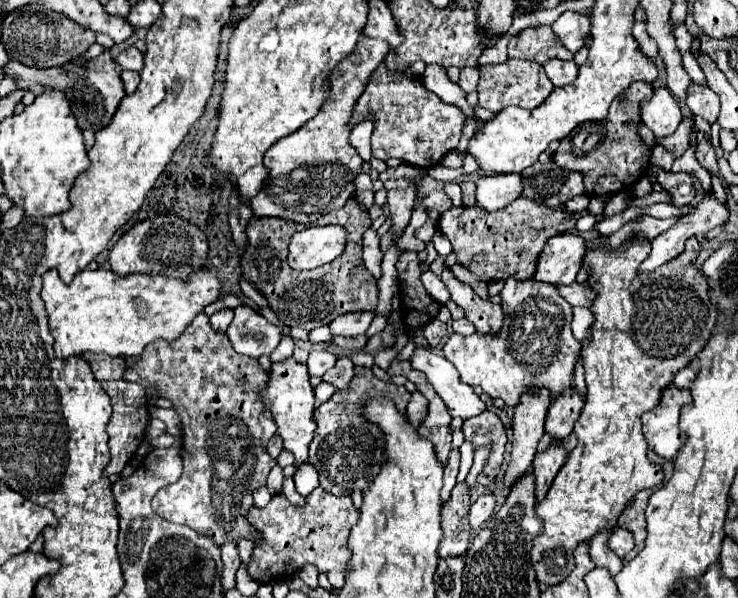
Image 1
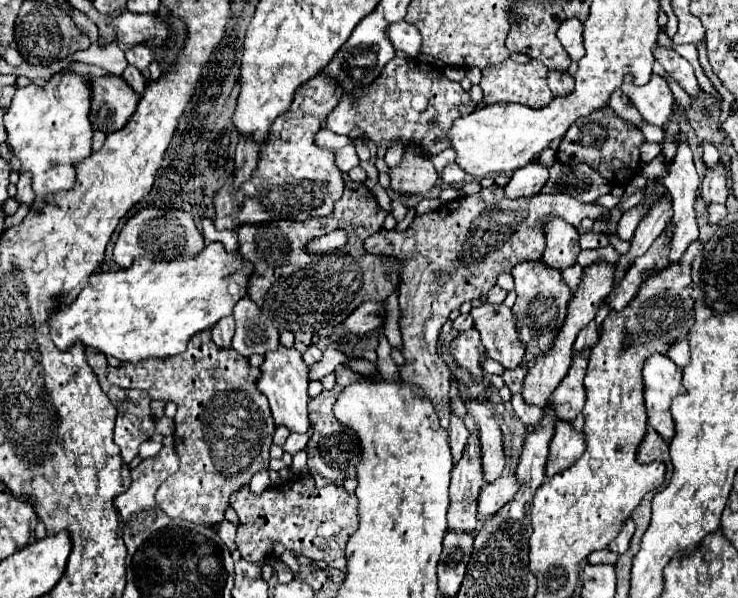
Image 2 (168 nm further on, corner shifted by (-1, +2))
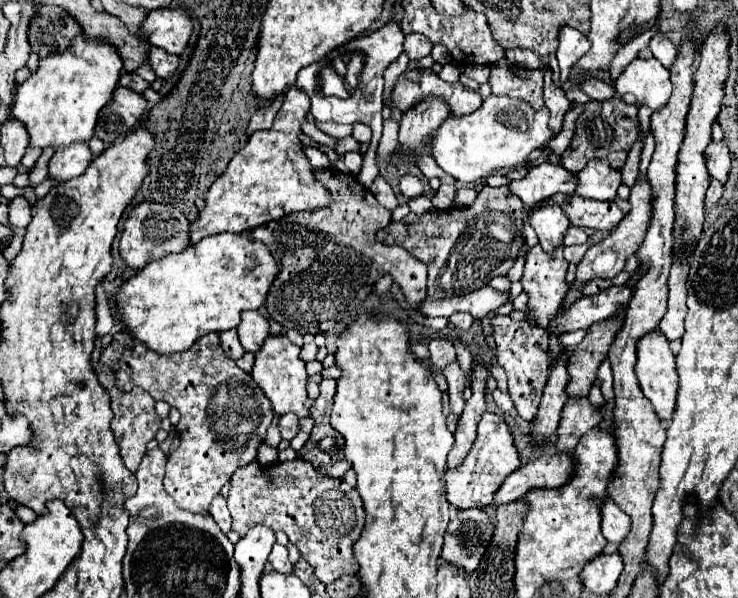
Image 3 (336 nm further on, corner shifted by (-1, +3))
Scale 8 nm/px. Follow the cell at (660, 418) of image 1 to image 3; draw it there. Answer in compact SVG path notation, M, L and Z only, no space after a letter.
M653 330L653 332L645 334L639 340L639 344L637 344L635 374L639 378L643 394L651 400L651 404L653 404L655 414L659 416L659 420L669 422L671 420L671 412L673 412L673 404L675 404L675 396L677 396L677 390L679 390L679 378L677 378L675 354L673 354L667 338L659 330Z

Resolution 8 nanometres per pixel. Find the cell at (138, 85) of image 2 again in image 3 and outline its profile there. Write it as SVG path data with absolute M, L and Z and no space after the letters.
M125 72L125 74L121 76L119 84L121 84L121 86L125 86L125 88L135 90L135 92L139 92L139 94L149 86L149 82L147 82L147 80L143 80L143 78L141 78L139 74L135 74L135 72Z

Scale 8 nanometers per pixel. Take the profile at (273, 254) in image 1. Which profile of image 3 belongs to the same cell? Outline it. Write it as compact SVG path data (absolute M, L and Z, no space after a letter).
M325 168L317 170L317 176L333 194L325 210L293 212L249 232L251 240L263 242L279 264L279 274L265 298L269 318L285 330L291 328L301 334L329 332L357 310L381 274L391 274L393 282L401 286L405 300L419 304L427 294L427 266L403 248L375 242L375 232L389 226L391 212L351 174Z

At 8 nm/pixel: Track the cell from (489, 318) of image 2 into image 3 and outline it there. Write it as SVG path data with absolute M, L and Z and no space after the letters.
M495 314L491 318L491 330L493 330L493 340L495 340L495 356L499 366L503 366L503 370L509 376L509 394L511 400L515 402L515 410L519 412L519 416L523 420L533 420L541 394L543 394L543 386L547 382L549 376L549 358L547 358L547 338L543 328L533 326L529 322L515 322L511 316L503 316L503 314Z

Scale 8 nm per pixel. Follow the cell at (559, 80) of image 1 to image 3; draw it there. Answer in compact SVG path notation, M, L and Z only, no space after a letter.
M545 70L545 106L547 106L549 112L551 112L549 124L551 124L553 132L557 134L557 132L561 130L565 112L571 108L571 102L567 100L565 90L561 90L559 86L555 86L555 82L553 82L549 70Z

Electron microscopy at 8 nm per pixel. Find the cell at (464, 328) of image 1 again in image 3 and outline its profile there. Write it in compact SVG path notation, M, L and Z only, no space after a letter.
M453 314L453 316L449 318L449 322L451 322L455 328L459 328L459 330L469 330L471 324L475 322L475 318L473 318L471 314Z

